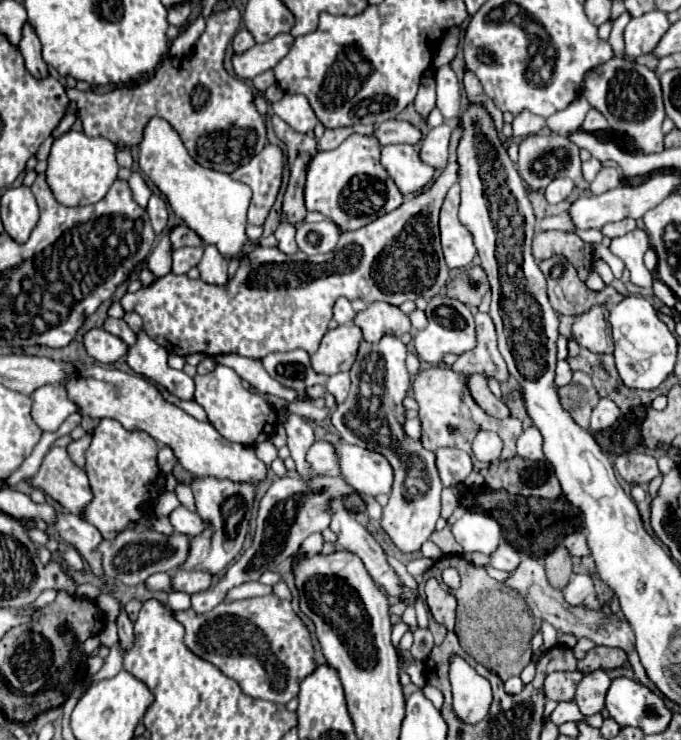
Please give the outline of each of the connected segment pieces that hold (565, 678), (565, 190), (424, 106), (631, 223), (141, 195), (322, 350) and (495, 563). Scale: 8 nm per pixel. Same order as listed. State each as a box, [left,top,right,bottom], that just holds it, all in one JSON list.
[[544,671,584,701],[546,177,574,203],[414,69,436,117],[602,219,636,239],[128,173,152,207],[310,323,362,377],[490,543,520,571]]

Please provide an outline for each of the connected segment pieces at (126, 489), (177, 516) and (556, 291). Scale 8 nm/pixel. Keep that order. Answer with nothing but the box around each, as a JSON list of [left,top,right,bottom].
[[84,419,160,539],[170,505,204,537],[538,257,624,315]]

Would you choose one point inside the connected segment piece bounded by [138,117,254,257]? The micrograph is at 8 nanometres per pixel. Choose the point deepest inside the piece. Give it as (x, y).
(211, 203)

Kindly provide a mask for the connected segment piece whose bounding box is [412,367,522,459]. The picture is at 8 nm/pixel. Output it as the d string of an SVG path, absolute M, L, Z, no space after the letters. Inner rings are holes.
M430 367L426 371L420 371L414 377L412 391L414 391L414 399L418 403L418 419L422 423L420 441L422 441L422 447L426 447L428 451L436 451L438 447L450 445L450 447L464 449L466 453L472 455L470 443L472 443L474 435L478 433L478 429L488 429L488 431L496 431L500 435L500 439L504 441L500 459L510 459L516 455L516 439L522 433L522 423L516 417L496 419L496 417L490 417L488 413L484 413L472 401L470 393L464 385L464 377L454 373L450 367ZM448 429L450 429L450 433L448 433Z

